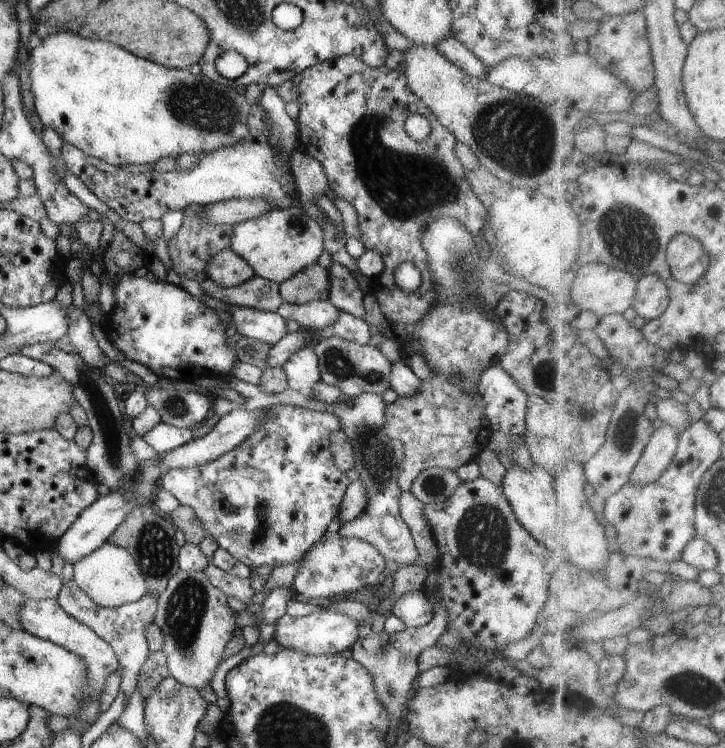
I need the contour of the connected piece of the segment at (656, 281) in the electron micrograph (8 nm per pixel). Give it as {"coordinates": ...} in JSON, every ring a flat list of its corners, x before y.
{"coordinates":[[648,274,639,281,639,293,633,308,649,321,664,316,671,308,672,292,660,274]]}

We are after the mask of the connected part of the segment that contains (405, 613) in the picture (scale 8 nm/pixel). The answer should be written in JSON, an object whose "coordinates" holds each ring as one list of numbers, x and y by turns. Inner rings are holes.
{"coordinates":[[424,590,409,592,396,600,392,611,410,628,428,624,433,617,433,606]]}

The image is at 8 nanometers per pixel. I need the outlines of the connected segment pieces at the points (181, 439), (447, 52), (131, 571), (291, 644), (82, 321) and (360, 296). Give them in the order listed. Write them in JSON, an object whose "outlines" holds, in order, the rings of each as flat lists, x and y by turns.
{"outlines":[[[159,423,141,436,160,455,172,452,192,440,193,429,179,429,169,424]],[[454,37,444,38,437,49,452,63,460,67,468,76,485,79,488,76,488,67,472,54,464,44]],[[108,541,74,562,72,578,90,600,102,608,118,608,136,602,148,593,145,577,134,557,126,548]],[[330,610,299,617,284,614,275,623,273,639,286,650,299,650,311,655,332,656,351,648,359,637,358,628,361,624,362,622,354,620,350,616,344,616,340,612,330,612]],[[70,304,66,314,68,314,68,320,70,320,66,341,78,350,78,354,86,364,101,371,104,370,107,365,107,356,104,356,104,352,98,346,98,342,92,333,92,323,88,312]],[[332,262,327,271,330,277,328,300,340,310,364,320,366,318,364,294,358,286,357,274,338,262]]]}

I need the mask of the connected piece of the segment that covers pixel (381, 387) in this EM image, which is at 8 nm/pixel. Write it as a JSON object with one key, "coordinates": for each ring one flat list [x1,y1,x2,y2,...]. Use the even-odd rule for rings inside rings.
{"coordinates":[[326,338,316,344,309,343,319,360,321,379,330,386,342,390,348,398,362,393,384,394,390,387,392,363,379,348,348,342,342,338]]}

